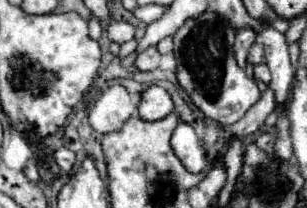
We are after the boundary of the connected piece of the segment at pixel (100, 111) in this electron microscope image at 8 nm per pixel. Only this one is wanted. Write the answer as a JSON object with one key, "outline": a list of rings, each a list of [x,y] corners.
{"outline":[[[111,86],[93,104],[93,108],[89,112],[89,124],[99,134],[115,132],[125,124],[127,118],[131,118],[135,114],[135,110],[137,108],[133,106],[127,88]]]}

